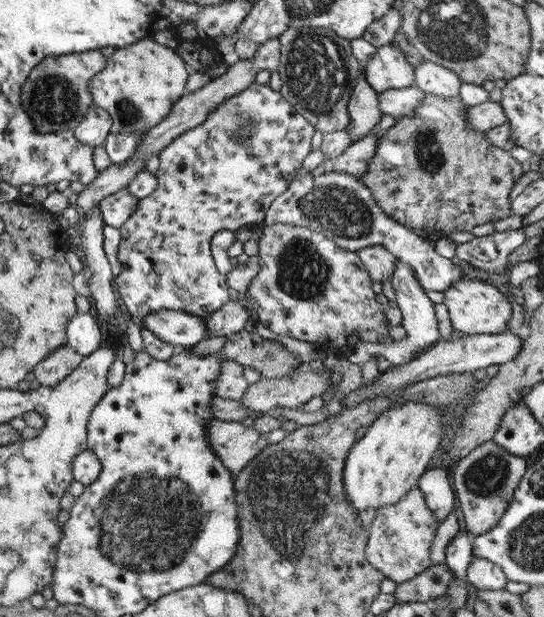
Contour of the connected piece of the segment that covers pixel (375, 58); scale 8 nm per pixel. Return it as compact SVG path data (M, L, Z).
M393 42L381 45L374 50L374 54L365 62L366 82L372 86L377 94L386 89L400 89L413 84L413 67L411 67L404 58L404 53L400 48L396 48Z

